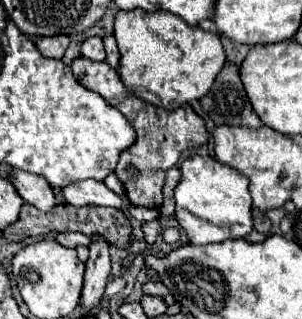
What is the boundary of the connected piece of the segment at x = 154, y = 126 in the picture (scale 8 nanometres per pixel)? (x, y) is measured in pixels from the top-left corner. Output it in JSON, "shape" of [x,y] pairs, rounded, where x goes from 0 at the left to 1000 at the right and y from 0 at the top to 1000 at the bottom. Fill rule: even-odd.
{"shape":[[[252,179],[238,191],[238,229],[278,273],[318,285],[325,298],[338,298],[351,310],[358,329],[384,335],[450,404],[450,423],[457,423],[450,448],[424,473],[404,480],[391,524],[384,524],[384,549],[404,561],[404,574],[417,586],[417,618],[430,624],[437,643],[530,655],[550,536],[589,511],[603,473],[649,467],[689,442],[689,411],[682,411],[675,373],[656,367],[623,323],[576,348],[550,348],[536,335],[510,335],[503,323],[490,323],[477,310],[457,310],[437,285],[417,279],[391,223],[371,216],[351,191],[311,197],[298,185]],[[424,524],[437,524],[457,549],[437,555],[424,542]]]}

